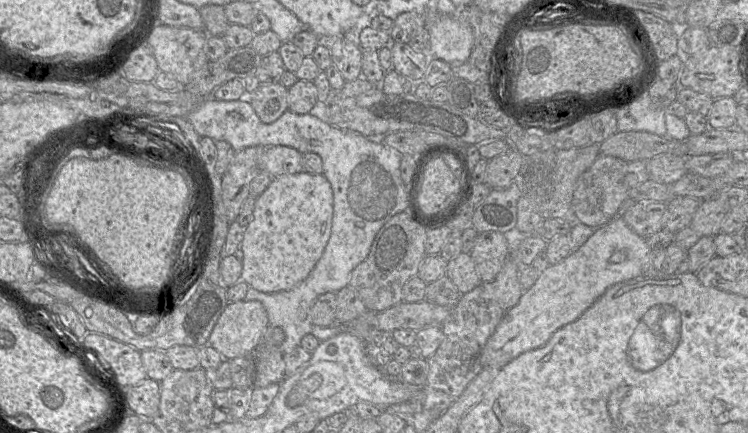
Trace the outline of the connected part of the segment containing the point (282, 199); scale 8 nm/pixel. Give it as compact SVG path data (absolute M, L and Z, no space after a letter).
M302 171L273 177L267 189L256 198L252 220L240 248L243 251L241 280L263 293L290 290L313 270L329 241L333 218L333 190L323 174Z

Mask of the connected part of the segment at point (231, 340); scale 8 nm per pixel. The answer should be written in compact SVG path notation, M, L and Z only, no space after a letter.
M231 302L220 315L208 344L216 349L224 360L253 354L261 345L268 326L267 312L261 302Z

